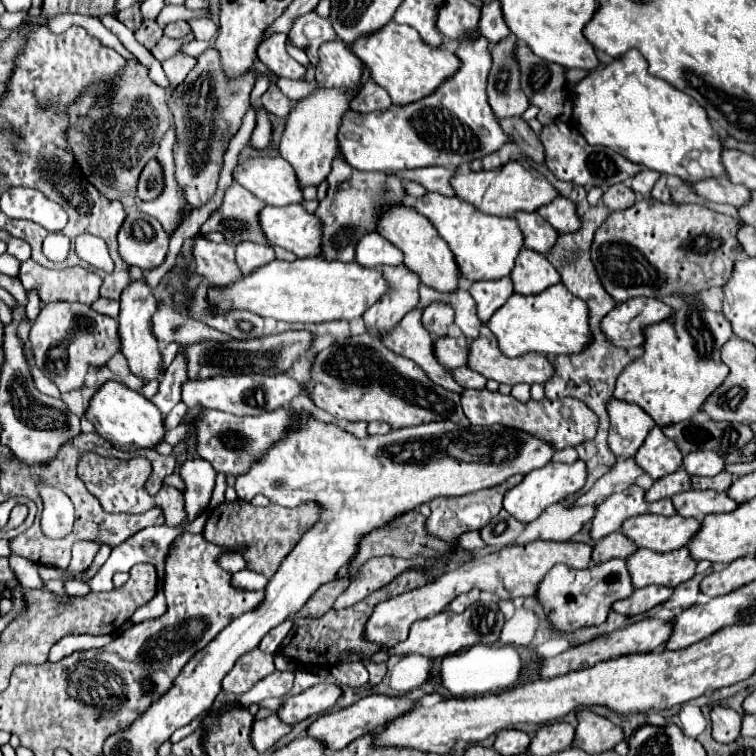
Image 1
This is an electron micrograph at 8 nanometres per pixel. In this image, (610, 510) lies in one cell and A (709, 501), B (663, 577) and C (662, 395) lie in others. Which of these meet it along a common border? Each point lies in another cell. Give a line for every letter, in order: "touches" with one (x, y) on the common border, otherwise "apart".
A: touches (673, 505)
B: apart
C: apart

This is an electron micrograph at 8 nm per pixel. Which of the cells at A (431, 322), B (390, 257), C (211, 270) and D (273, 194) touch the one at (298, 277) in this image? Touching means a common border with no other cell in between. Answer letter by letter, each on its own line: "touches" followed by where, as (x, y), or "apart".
A: apart
B: touches (365, 266)
C: touches (225, 285)
D: apart

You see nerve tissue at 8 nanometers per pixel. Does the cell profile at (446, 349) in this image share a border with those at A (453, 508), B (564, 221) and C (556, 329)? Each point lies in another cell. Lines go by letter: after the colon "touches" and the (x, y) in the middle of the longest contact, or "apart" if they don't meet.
A: apart
B: apart
C: apart

